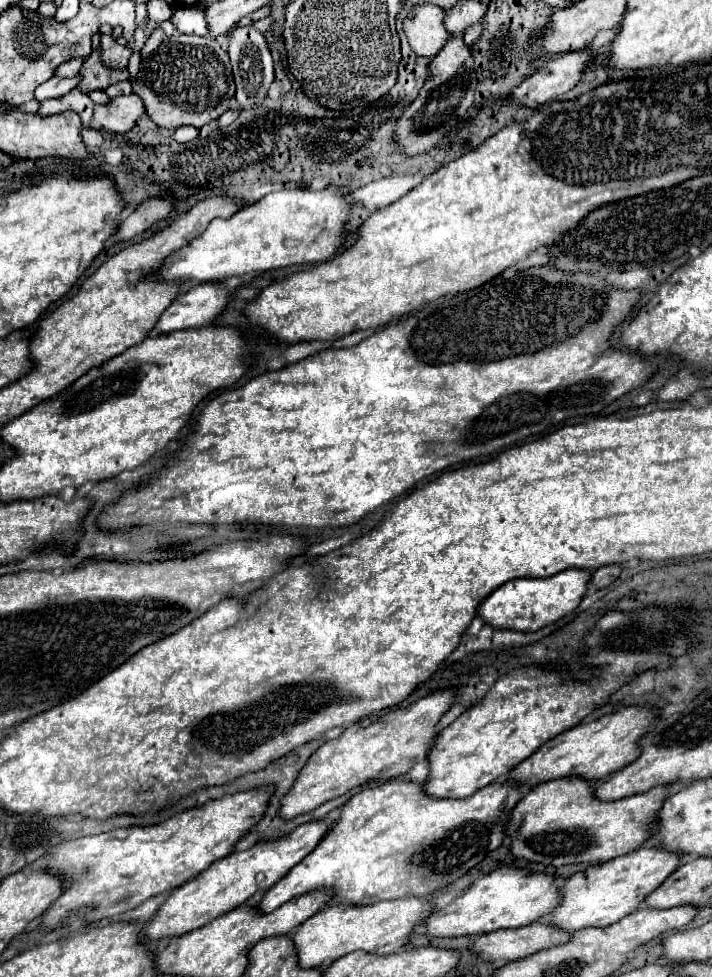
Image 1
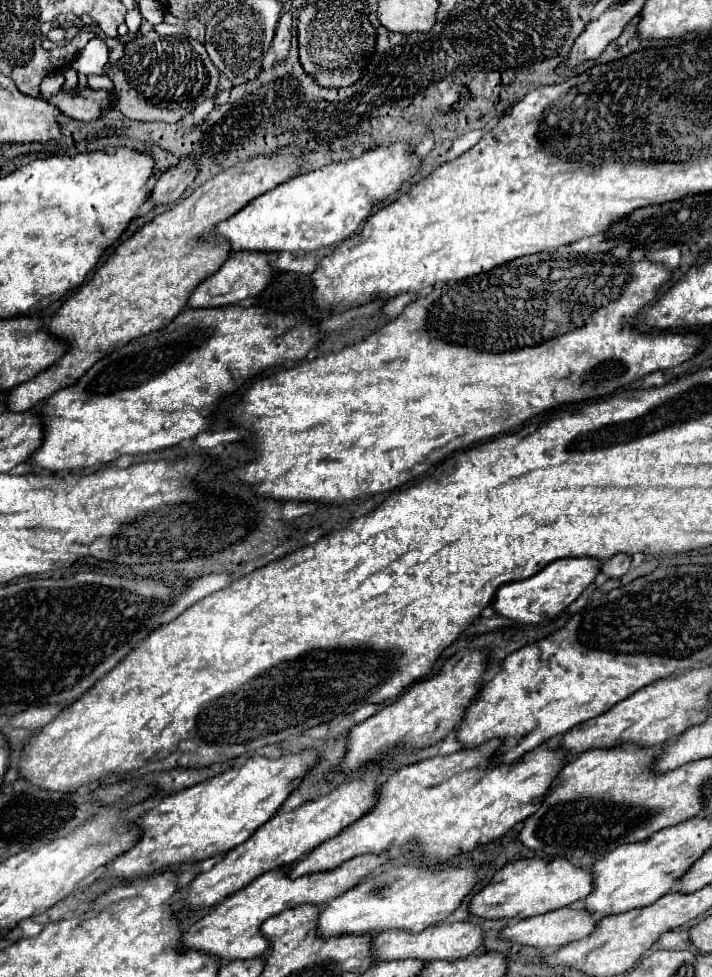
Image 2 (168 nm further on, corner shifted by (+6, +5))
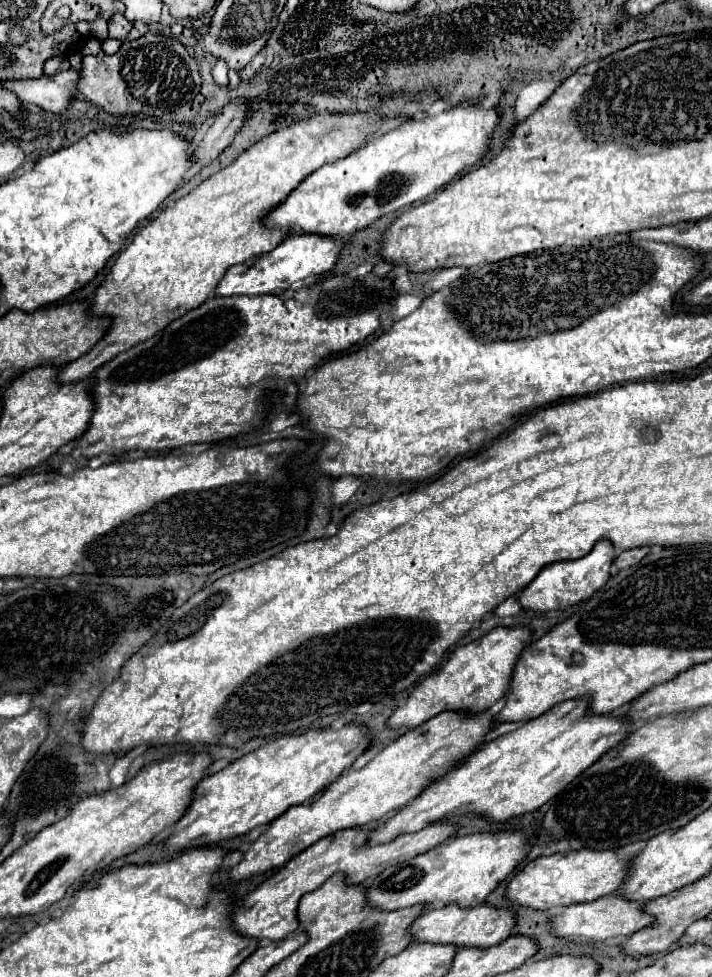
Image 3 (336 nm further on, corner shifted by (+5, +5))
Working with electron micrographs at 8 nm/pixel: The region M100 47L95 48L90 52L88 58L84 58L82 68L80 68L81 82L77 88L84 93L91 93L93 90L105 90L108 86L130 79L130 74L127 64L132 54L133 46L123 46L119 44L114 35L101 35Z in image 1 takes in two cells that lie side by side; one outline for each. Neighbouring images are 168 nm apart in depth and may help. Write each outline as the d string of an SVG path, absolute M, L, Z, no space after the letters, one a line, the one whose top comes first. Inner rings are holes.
M101 35L100 53L103 65L115 69L126 69L133 46L119 44L114 35Z
M100 47L90 52L88 58L84 58L82 68L80 68L81 82L77 88L84 93L91 93L93 90L105 90L108 86L130 79L129 70L115 69L103 65Z

